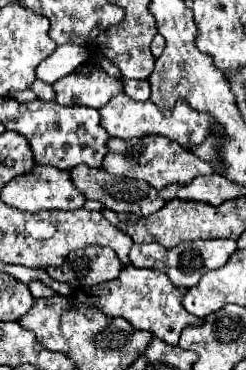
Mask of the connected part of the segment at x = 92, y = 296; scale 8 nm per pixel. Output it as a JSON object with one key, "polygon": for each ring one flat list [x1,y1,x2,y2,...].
{"polygon":[[132,264,124,266,118,280,110,280,104,286,96,286,96,288,92,286,92,288,84,288,84,290,76,288,70,292,70,296,74,300,86,302,90,306,98,306,98,310,102,310,108,316,126,318,134,328,146,330,172,346,178,344,180,332,186,326,202,324,202,318,196,318,184,310,184,306,182,306,184,294,186,294,186,290,174,286,166,278,166,274,156,272,156,270,146,270,146,268,134,268]]}

